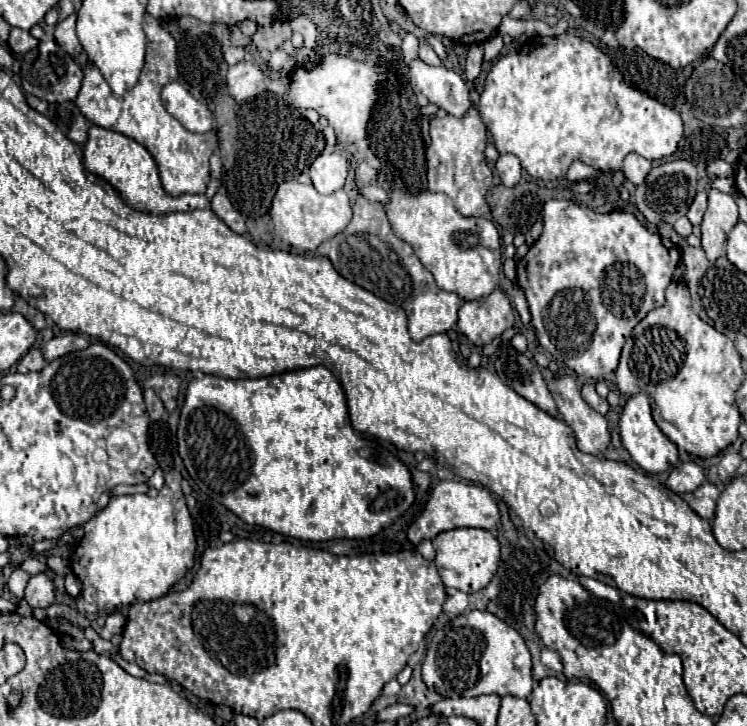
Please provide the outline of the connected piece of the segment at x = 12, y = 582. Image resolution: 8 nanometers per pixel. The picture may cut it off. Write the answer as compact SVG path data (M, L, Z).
M17 568L17 570L13 570L13 574L11 574L9 582L7 582L9 590L11 590L11 592L13 592L13 594L15 594L19 600L24 597L25 586L27 586L29 578L31 578L31 576L29 576L25 570Z

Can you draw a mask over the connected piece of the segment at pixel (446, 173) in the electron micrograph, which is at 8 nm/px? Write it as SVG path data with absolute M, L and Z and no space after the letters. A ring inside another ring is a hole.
M469 110L463 118L431 118L429 122L431 144L425 152L427 156L427 184L431 192L445 192L455 204L457 212L463 216L481 218L489 214L489 204L485 200L487 190L493 186L493 172L487 166L483 148L487 144L487 130L481 122L477 110Z

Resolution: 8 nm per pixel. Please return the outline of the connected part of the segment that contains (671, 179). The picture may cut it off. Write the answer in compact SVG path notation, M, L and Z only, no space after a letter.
M687 160L663 162L649 172L645 184L635 188L635 206L653 226L675 224L681 216L687 214L695 192L697 192L697 168L691 162Z

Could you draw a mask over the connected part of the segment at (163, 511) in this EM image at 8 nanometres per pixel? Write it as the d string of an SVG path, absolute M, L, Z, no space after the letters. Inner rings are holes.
M177 470L165 474L165 484L155 498L147 494L113 496L107 508L97 512L83 530L81 556L71 562L71 570L81 580L77 608L87 614L161 598L193 568L197 544Z

